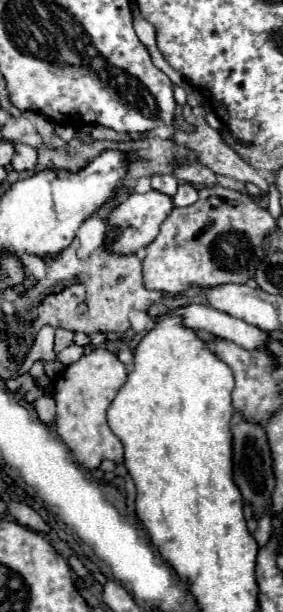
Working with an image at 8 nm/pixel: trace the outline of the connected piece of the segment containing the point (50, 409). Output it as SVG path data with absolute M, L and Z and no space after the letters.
M48 395L38 397L38 399L34 401L34 409L36 409L38 417L40 417L46 425L52 425L52 421L54 421L54 417L56 417L56 405L54 405L52 397L48 397Z

